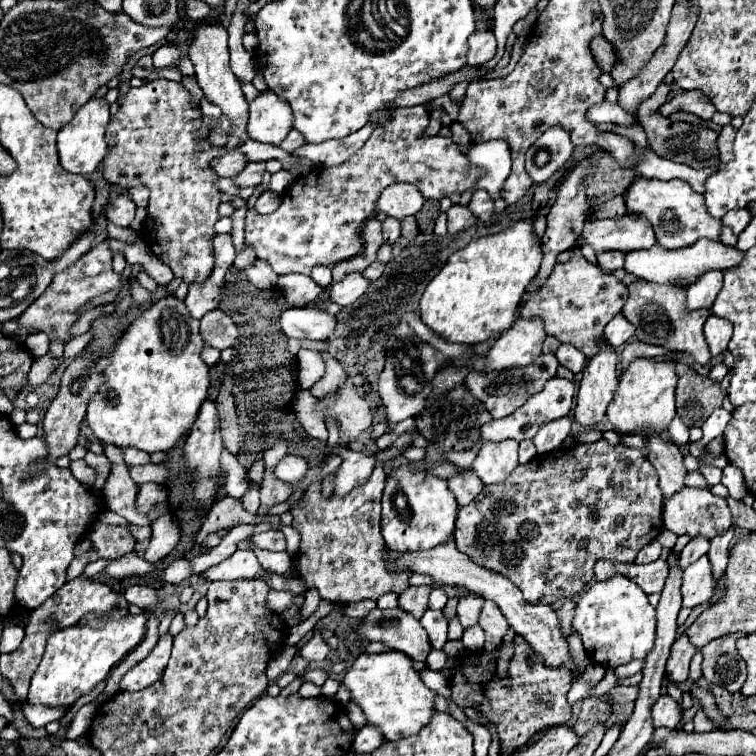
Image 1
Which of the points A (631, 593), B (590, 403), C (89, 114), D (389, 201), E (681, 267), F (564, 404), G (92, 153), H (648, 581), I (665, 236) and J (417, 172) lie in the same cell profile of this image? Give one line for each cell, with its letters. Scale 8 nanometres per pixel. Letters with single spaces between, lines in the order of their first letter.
A
B
C G
D
E
F
H
I
J

